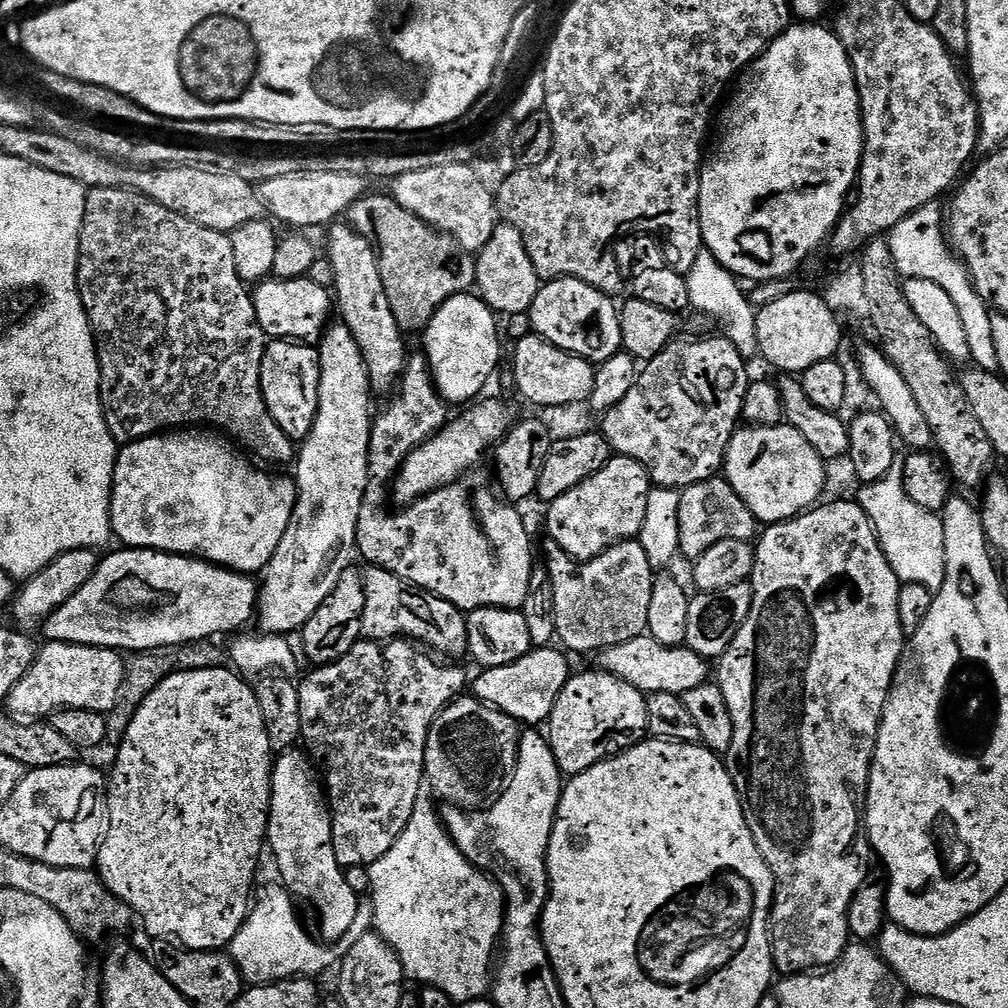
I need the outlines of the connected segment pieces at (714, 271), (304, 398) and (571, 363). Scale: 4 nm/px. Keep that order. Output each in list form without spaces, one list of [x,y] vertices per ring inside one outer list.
[[[705,248],[701,249],[694,266],[686,275],[687,290],[690,293],[692,308],[726,322],[729,328],[729,332],[726,332],[727,339],[735,345],[740,356],[743,356],[746,360],[750,360],[752,356],[755,357],[759,353],[757,346],[757,311],[750,303],[745,291],[742,292],[739,279],[731,272],[726,271]]]
[[[272,340],[265,347],[260,371],[262,398],[278,426],[293,442],[302,442],[314,426],[320,397],[320,353],[311,343]]]
[[[530,335],[521,340],[515,341],[512,352],[512,363],[510,369],[516,379],[515,391],[521,392],[532,404],[537,404],[537,409],[543,410],[548,407],[565,406],[571,403],[588,404],[595,386],[597,369],[588,360],[583,360],[581,356],[570,354],[558,346],[554,346],[548,340],[544,340],[538,335]]]

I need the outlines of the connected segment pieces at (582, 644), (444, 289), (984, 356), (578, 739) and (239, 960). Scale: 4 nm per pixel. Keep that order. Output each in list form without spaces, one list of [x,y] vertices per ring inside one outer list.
[[[639,539],[623,540],[598,558],[583,562],[573,560],[555,546],[549,549],[548,584],[552,587],[552,616],[556,619],[559,643],[569,653],[599,654],[603,648],[622,646],[622,642],[630,642],[630,638],[648,632],[654,569]]]
[[[365,194],[361,200],[350,205],[346,213],[347,223],[375,247],[378,270],[382,274],[382,286],[386,286],[386,298],[390,298],[390,310],[394,310],[394,318],[401,332],[423,333],[434,314],[438,314],[438,310],[447,300],[473,291],[476,282],[476,261],[473,253],[458,246],[458,242],[451,240],[445,232],[430,227],[426,222],[422,222],[422,218],[410,214],[410,210],[406,210],[391,195],[372,195]]]
[[[936,202],[922,206],[914,214],[902,218],[898,226],[886,233],[890,254],[894,254],[894,266],[898,266],[904,280],[935,282],[937,286],[942,286],[942,290],[946,290],[946,294],[950,294],[950,299],[954,301],[954,307],[962,318],[962,327],[966,329],[971,361],[975,367],[983,368],[986,372],[999,373],[998,354],[994,351],[994,330],[990,330],[993,313],[982,297],[975,294],[963,297],[960,293],[960,288],[972,288],[972,276],[946,235],[946,216],[942,208],[940,212],[940,206]]]
[[[593,670],[569,675],[554,710],[546,721],[548,745],[561,773],[571,778],[608,759],[609,756],[633,748],[648,736],[648,701],[645,693],[614,678],[608,672]]]
[[[268,884],[261,890],[260,901],[257,904],[255,901],[248,919],[230,945],[230,955],[235,960],[241,977],[252,986],[275,984],[293,978],[312,978],[315,977],[315,972],[326,971],[338,960],[329,945],[314,938],[309,929],[309,933],[304,929],[304,924],[296,913],[297,905],[293,897],[287,888],[276,884]]]

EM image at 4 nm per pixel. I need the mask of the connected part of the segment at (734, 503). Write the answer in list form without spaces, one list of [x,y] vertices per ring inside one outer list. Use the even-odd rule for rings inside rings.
[[[713,478],[706,482],[698,482],[694,486],[683,489],[680,492],[680,506],[678,512],[678,538],[680,539],[681,557],[685,556],[688,562],[695,562],[710,546],[718,546],[718,542],[727,540],[755,541],[758,536],[758,521],[754,513],[738,498],[734,486],[730,486],[723,478]]]

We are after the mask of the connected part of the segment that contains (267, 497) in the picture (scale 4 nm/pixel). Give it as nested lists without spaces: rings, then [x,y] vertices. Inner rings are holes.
[[[165,430],[123,445],[116,453],[112,479],[115,539],[129,548],[153,548],[155,552],[207,560],[209,564],[219,564],[234,572],[263,573],[292,521],[296,482],[291,475],[271,476],[268,472],[259,472],[251,459],[243,460],[239,454],[223,435],[212,430]]]

